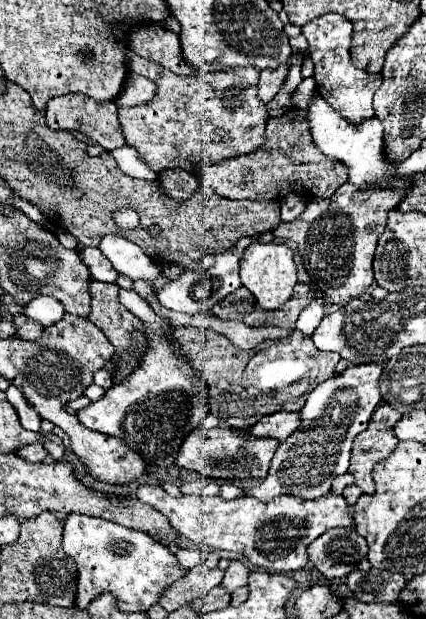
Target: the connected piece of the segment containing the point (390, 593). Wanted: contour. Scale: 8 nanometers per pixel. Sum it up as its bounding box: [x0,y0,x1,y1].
[345,568,405,602]

